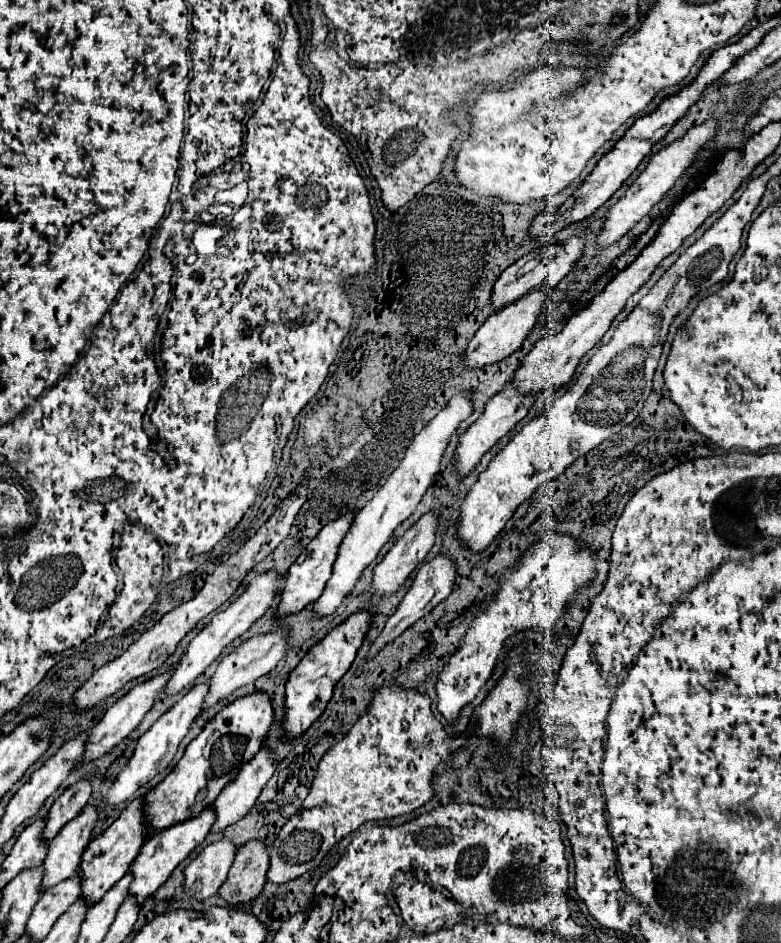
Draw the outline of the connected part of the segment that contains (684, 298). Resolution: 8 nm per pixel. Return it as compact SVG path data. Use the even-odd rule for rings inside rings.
M761 176L753 178L741 198L711 228L707 228L707 232L661 276L651 292L641 298L633 312L617 326L609 344L603 344L591 356L577 382L569 386L569 390L557 398L551 408L527 422L521 432L517 432L509 444L497 452L487 470L479 474L479 480L473 484L461 506L459 520L459 536L471 550L479 552L487 548L513 516L515 508L525 502L537 486L563 474L579 456L587 454L639 416L651 392L653 374L671 320L683 312L691 296L725 280L727 266L741 246L743 228L751 220L763 192L765 186L761 186Z

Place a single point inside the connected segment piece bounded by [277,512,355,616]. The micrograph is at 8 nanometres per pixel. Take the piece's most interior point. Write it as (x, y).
(307, 577)

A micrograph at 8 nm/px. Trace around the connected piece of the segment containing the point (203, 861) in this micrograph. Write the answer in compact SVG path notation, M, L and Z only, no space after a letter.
M217 840L209 844L187 868L185 868L185 890L195 900L205 900L213 896L225 882L237 846L229 840Z

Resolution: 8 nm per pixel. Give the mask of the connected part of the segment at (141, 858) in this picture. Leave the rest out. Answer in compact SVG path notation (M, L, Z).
M209 806L209 810L201 810L197 818L189 818L189 822L181 822L181 826L169 826L169 830L161 830L161 834L153 834L153 838L145 842L141 854L135 858L135 862L129 868L129 872L133 874L129 892L137 896L139 904L143 904L147 896L155 894L155 890L171 876L171 872L179 866L179 862L183 862L191 854L191 850L203 842L203 838L207 836L215 820L217 820L215 810L213 806Z

